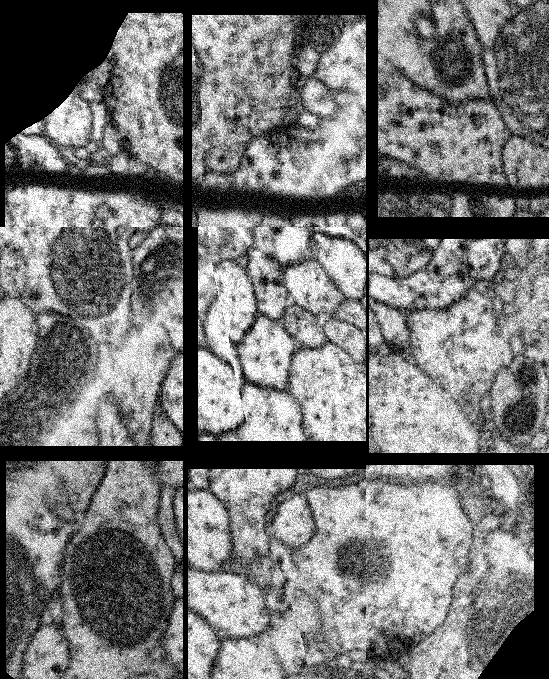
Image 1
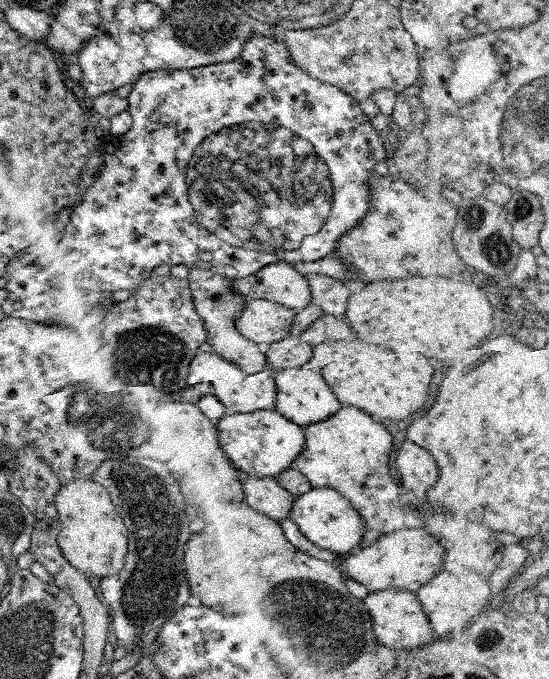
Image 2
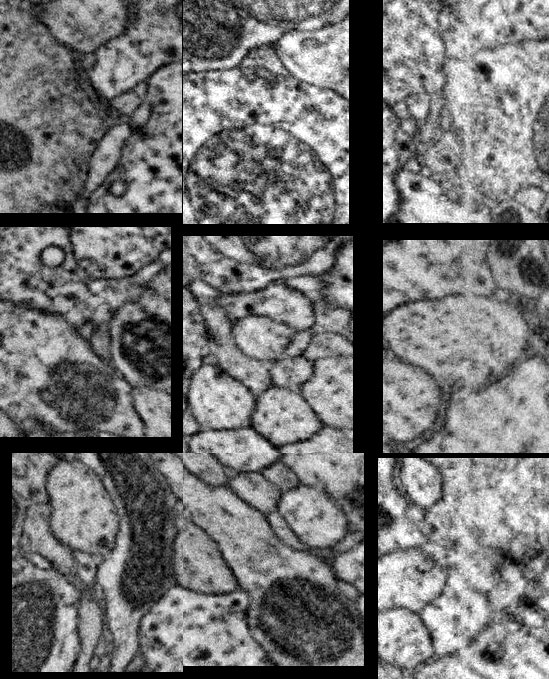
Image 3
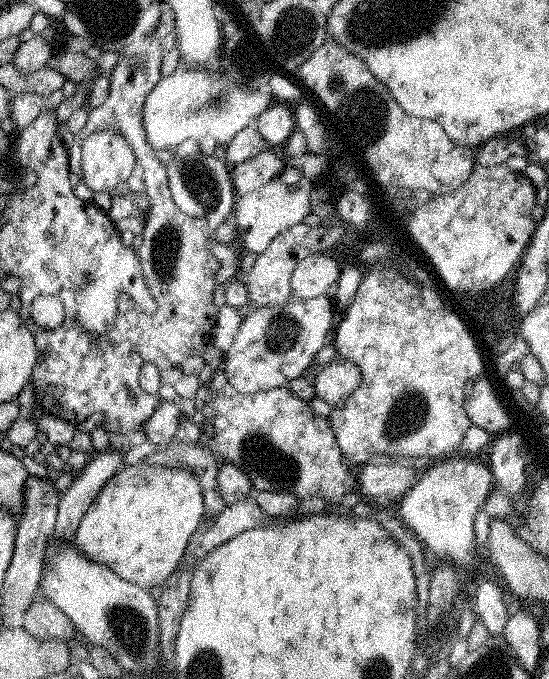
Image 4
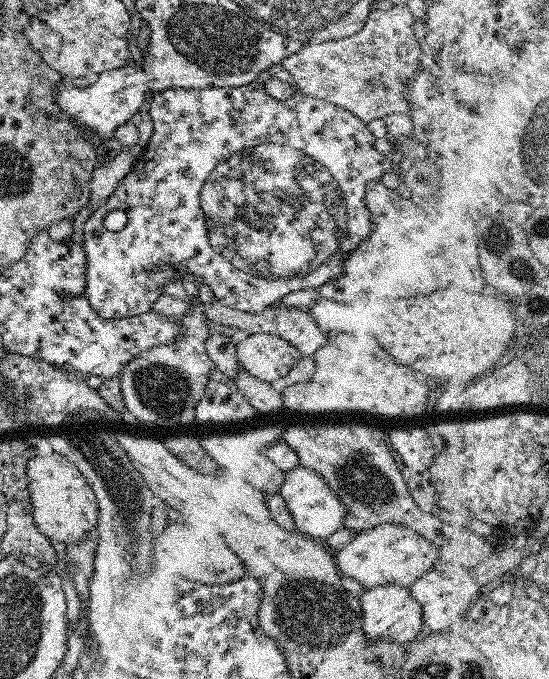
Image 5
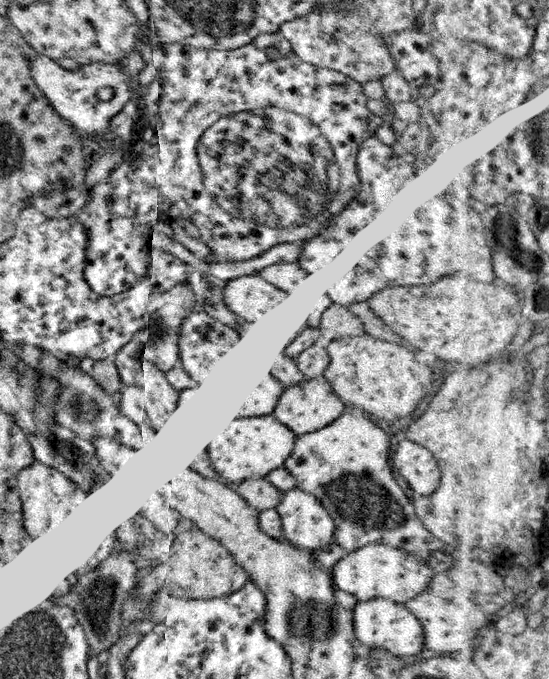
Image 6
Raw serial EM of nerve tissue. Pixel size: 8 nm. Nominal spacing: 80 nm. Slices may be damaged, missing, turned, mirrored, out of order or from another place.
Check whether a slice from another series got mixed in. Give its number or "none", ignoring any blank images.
4

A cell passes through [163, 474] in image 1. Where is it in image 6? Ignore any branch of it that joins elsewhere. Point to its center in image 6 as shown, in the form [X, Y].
[262, 495]

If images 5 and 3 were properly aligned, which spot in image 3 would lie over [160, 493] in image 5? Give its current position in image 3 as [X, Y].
[176, 499]

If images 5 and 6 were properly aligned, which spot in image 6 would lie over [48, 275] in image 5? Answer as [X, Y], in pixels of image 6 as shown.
[43, 257]

